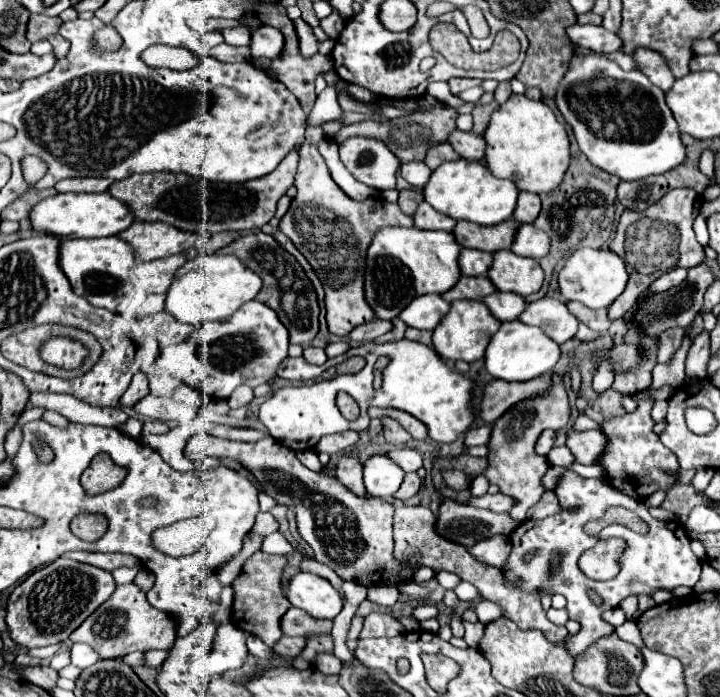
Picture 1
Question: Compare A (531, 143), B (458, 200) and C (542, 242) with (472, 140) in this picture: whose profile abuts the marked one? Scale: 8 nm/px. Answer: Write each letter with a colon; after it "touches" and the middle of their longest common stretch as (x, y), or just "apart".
A: touches (485, 147)
B: touches (472, 160)
C: apart

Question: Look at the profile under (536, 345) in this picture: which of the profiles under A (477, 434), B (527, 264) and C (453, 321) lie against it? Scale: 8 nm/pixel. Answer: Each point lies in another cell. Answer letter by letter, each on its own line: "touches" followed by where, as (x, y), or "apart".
A: apart
B: apart
C: touches (490, 340)

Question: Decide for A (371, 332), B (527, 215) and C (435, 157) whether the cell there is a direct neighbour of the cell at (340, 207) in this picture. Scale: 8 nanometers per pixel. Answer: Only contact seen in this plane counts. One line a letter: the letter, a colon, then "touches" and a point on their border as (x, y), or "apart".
A: touches (359, 325)
B: apart
C: apart

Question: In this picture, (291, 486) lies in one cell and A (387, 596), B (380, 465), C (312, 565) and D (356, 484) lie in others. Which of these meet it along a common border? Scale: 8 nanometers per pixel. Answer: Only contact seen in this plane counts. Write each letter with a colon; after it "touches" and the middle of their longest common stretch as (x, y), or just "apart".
A: touches (382, 585)
B: touches (375, 496)
C: touches (330, 567)
D: touches (349, 489)

